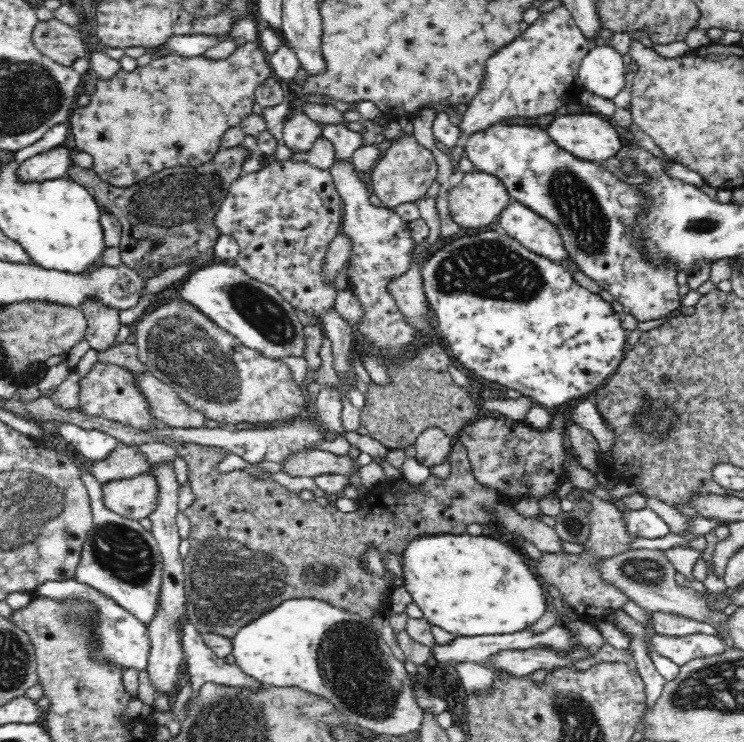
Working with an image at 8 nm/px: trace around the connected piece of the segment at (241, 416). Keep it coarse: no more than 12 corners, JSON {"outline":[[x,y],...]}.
{"outline":[[175,299],[140,316],[137,357],[227,427],[305,415],[282,359]]}

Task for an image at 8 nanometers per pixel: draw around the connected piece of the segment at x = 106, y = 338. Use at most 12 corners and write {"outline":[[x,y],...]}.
{"outline":[[97,298],[80,309],[87,320],[85,339],[104,352],[116,342],[118,311]]}

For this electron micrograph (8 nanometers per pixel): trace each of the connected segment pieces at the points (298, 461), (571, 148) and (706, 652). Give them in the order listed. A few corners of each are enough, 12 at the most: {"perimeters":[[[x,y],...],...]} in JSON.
{"perimeters":[[[319,449],[295,453],[280,464],[292,477],[359,475],[358,462]],[[594,113],[556,117],[546,132],[560,148],[600,165],[624,143]],[[717,634],[650,639],[658,654],[680,666],[728,649]]]}

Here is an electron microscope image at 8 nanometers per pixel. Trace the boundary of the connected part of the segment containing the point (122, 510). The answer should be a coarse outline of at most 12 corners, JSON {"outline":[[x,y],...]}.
{"outline":[[150,473],[102,483],[104,505],[140,521],[156,511]]}

